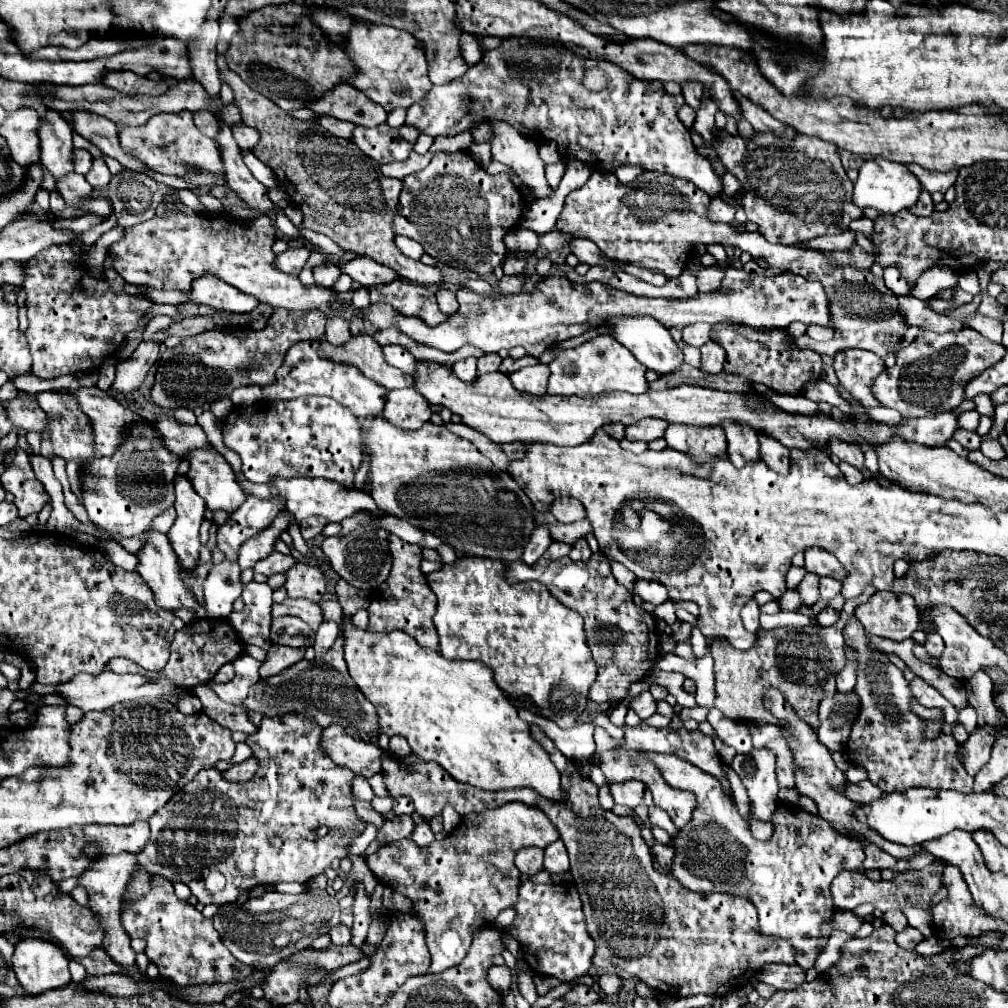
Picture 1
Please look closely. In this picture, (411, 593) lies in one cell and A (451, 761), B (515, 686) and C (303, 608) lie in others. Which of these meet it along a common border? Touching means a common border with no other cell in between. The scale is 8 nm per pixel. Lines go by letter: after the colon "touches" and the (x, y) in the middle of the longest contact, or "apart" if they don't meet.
A: touches (405, 632)
B: touches (434, 612)
C: apart

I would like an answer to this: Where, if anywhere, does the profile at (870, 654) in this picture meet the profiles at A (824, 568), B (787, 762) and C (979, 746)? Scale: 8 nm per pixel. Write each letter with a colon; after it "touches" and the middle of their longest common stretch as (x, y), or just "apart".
A: apart
B: apart
C: touches (962, 761)

